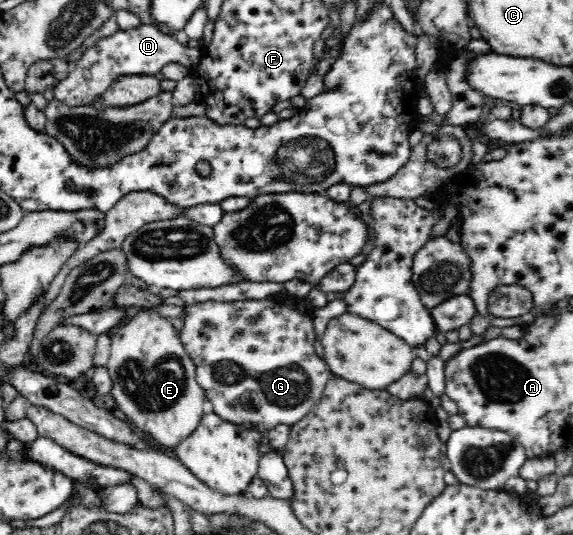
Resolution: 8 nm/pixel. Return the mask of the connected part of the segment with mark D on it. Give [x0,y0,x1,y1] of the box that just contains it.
[50,22,202,106]

